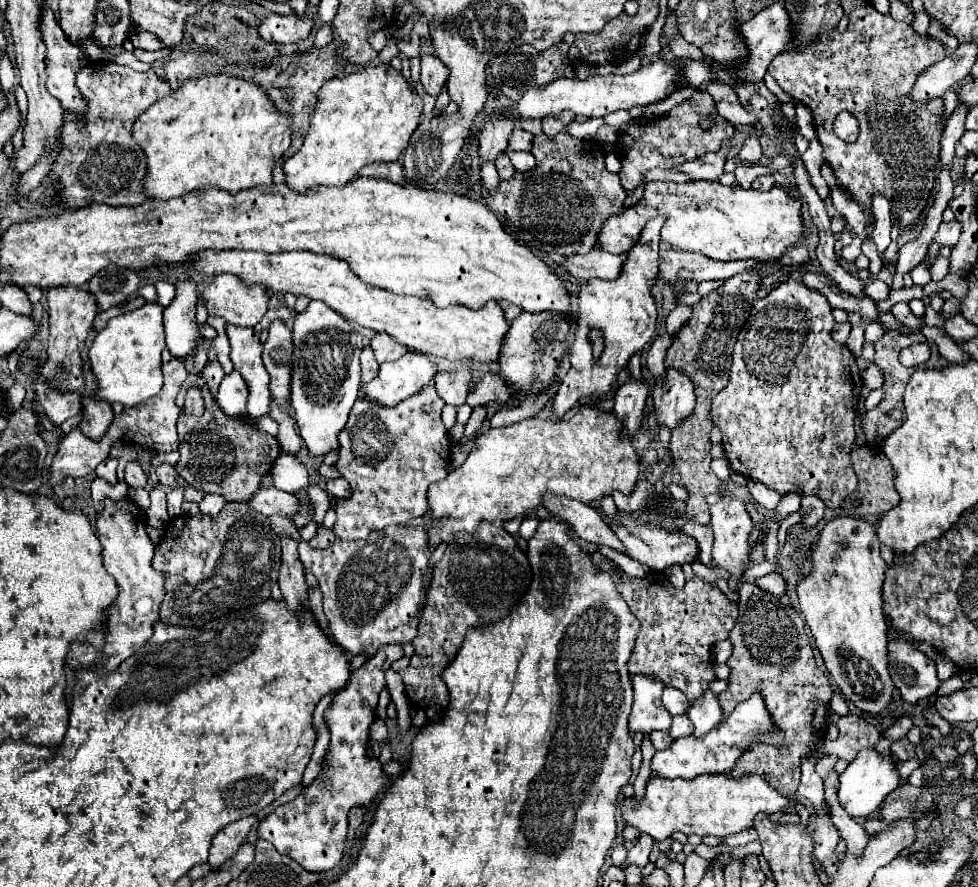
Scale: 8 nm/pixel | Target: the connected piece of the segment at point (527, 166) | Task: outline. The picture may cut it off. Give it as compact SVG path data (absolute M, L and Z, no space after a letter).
M507 152L517 172L529 172L535 168L535 156L531 152Z

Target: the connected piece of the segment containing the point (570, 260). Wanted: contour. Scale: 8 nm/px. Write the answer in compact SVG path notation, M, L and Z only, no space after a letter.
M597 242L589 254L565 256L561 264L575 278L613 280L613 278L619 276L623 258L625 258L625 254L611 254L611 252L601 250L601 246Z

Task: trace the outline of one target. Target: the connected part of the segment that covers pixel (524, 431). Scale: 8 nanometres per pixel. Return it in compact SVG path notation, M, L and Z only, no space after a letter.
M585 402L579 408L575 414L575 424L567 420L527 418L523 422L505 428L491 428L485 434L479 434L473 440L467 460L459 468L453 468L445 480L429 486L429 508L433 522L429 530L431 546L435 548L441 542L451 542L451 538L455 538L455 534L461 530L475 532L483 520L505 522L515 516L523 516L527 510L533 512L541 506L541 498L547 492L565 494L585 504L597 502L603 496L613 494L613 490L629 494L639 478L639 460L635 448L631 446L631 438L623 436L623 424L613 412L603 412L589 404L593 402Z

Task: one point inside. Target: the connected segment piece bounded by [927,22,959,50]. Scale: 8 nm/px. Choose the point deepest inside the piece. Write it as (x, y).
(935, 29)

